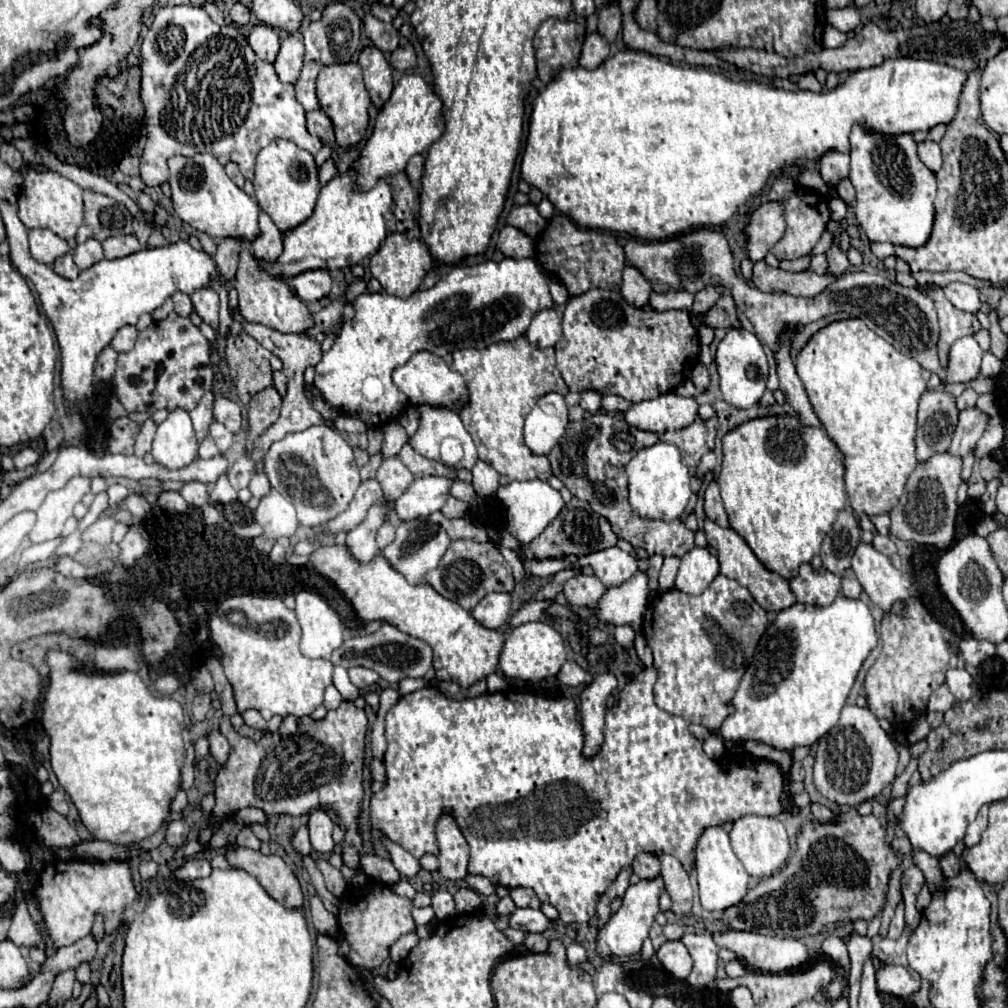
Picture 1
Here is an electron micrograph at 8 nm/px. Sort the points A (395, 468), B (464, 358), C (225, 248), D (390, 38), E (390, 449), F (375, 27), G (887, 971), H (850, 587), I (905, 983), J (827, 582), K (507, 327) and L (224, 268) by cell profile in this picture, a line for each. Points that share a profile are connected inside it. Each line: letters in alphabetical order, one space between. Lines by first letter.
A
B
C L
D F
E
G I
H
J
K

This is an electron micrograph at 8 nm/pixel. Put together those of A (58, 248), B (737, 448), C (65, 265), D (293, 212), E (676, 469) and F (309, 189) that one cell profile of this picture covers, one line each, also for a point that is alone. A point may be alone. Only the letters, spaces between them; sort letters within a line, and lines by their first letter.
A
B
C
D F
E

